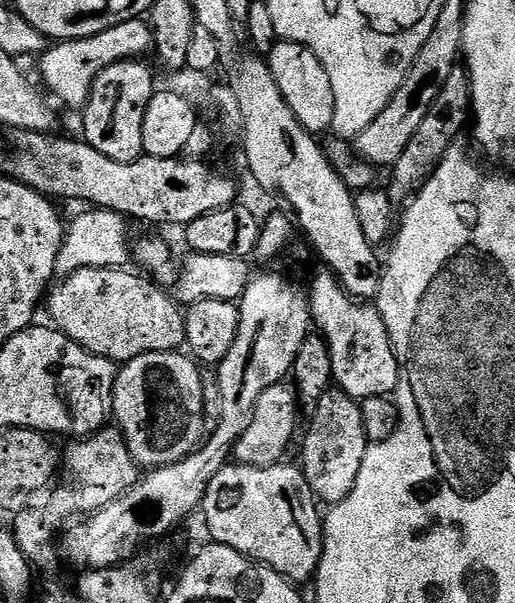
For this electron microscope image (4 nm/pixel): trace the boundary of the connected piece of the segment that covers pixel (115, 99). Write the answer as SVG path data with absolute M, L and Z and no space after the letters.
M140 58L116 60L114 66L106 66L106 70L96 76L96 81L88 89L88 101L82 109L82 139L100 154L106 154L106 158L114 158L114 162L134 162L144 155L142 122L146 118L146 106L150 106L152 93L158 88L144 62Z

